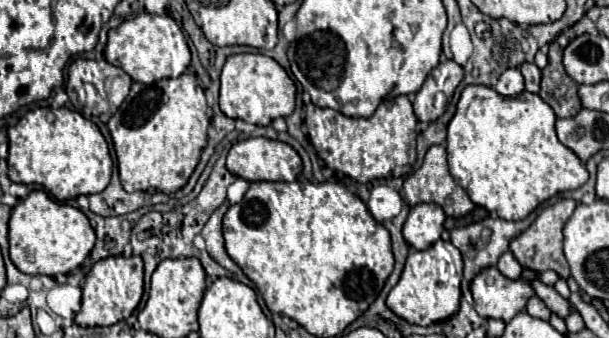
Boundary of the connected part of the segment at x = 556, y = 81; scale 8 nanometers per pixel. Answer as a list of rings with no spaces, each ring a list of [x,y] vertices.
[[[560,34],[548,52],[548,66],[542,70],[542,90],[540,98],[554,110],[558,118],[572,118],[580,112],[582,104],[578,102],[578,84],[564,72],[562,50],[566,48],[568,38]]]

